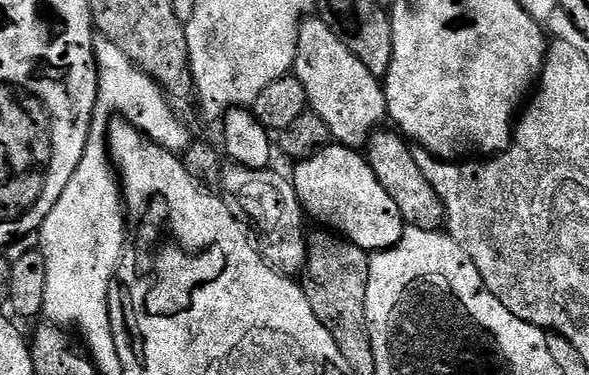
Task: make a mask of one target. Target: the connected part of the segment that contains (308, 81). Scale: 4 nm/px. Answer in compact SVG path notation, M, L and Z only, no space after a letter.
M319 18L301 19L294 75L305 87L308 108L326 122L329 137L335 143L345 148L363 149L373 132L383 125L380 123L385 123L388 103L381 81L346 50L338 34Z

